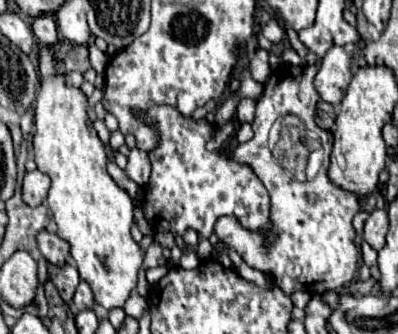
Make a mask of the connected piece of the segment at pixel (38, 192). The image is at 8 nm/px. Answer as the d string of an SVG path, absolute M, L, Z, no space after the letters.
M28 171L24 175L24 183L22 183L22 199L26 201L26 205L30 207L38 207L40 203L44 203L46 193L50 189L50 177L36 171Z

